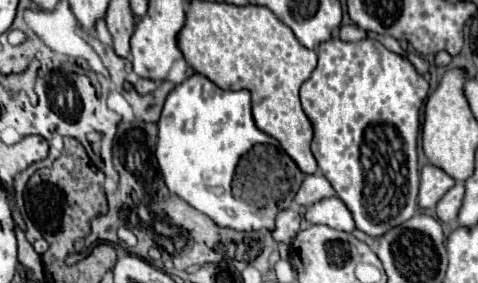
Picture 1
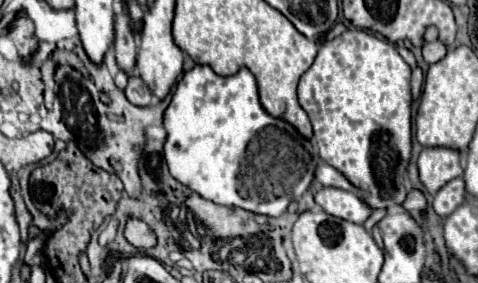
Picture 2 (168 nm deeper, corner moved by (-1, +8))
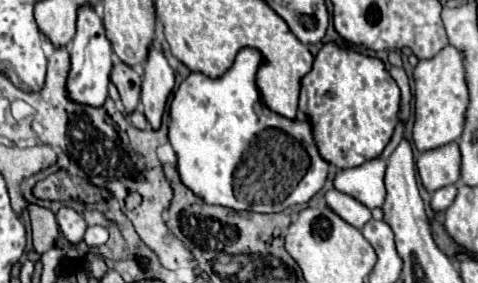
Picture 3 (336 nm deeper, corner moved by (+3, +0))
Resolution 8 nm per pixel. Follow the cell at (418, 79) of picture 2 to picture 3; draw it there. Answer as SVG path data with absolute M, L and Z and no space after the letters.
M398 122L390 144L384 150L384 156L380 156L380 160L370 160L368 164L360 166L360 168L340 170L334 178L334 188L356 198L358 202L368 206L370 210L382 206L384 198L386 198L386 188L384 188L386 162L388 162L390 154L394 152L394 148L397 148L402 140L404 129L404 123Z

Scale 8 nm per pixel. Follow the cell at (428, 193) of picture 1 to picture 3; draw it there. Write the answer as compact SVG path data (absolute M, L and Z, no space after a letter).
M446 144L436 150L422 152L416 162L420 180L428 192L436 192L444 186L460 180L460 150L458 144Z

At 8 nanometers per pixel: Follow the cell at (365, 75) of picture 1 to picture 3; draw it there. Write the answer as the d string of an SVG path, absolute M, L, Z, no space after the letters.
M328 42L300 84L298 112L312 124L314 142L328 164L340 170L356 168L382 154L398 122L400 88L380 58Z

